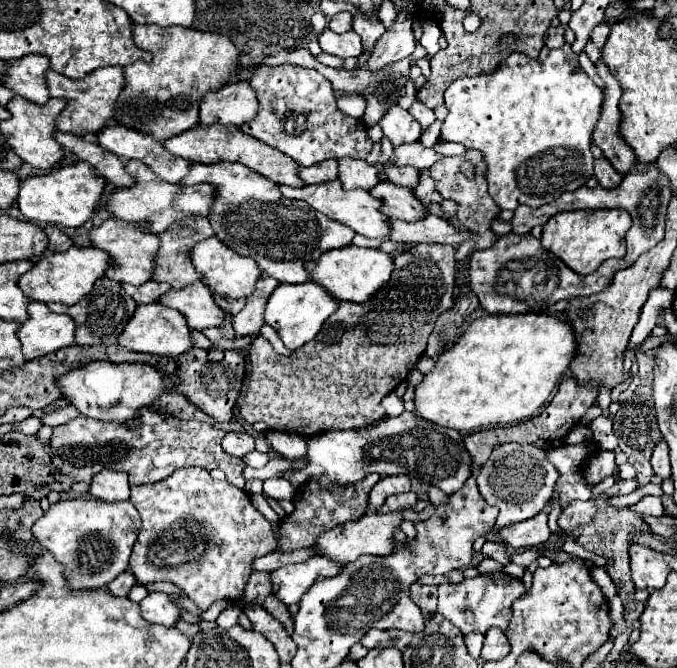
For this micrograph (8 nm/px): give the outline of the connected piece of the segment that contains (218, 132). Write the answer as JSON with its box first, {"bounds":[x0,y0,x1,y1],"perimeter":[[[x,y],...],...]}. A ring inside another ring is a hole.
{"bounds":[164,124,304,186],"perimeter":[[[212,124],[212,126],[194,126],[182,134],[176,134],[174,138],[168,138],[164,142],[164,148],[170,150],[174,156],[180,156],[190,162],[200,162],[200,164],[214,164],[214,162],[240,162],[254,170],[256,174],[276,182],[276,184],[288,184],[288,186],[304,186],[304,182],[298,178],[296,162],[290,162],[286,154],[274,150],[272,146],[266,146],[264,142],[258,142],[254,136],[242,134],[236,126],[222,126],[222,124]]]}

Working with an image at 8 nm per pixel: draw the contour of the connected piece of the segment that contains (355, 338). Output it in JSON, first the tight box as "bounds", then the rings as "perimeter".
{"bounds":[240,244,454,438],"perimeter":[[[416,244],[412,250],[414,252],[404,252],[394,258],[394,270],[388,284],[382,286],[368,302],[340,302],[338,310],[324,322],[324,328],[316,334],[316,338],[298,348],[290,358],[276,354],[264,336],[258,336],[252,342],[250,376],[246,382],[248,392],[240,398],[240,414],[246,422],[264,422],[272,430],[296,432],[310,438],[324,430],[364,428],[386,416],[380,406],[382,398],[408,378],[408,372],[426,350],[428,336],[434,330],[438,316],[454,306],[454,246]]]}

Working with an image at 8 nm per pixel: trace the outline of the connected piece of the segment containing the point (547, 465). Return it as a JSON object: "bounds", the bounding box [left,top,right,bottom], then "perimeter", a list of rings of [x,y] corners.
{"bounds":[476,442,558,532],"perimeter":[[[508,442],[508,444],[494,448],[492,456],[482,464],[476,484],[478,484],[482,498],[490,506],[496,506],[500,510],[496,528],[494,528],[496,532],[502,526],[516,524],[516,522],[536,516],[550,502],[556,480],[558,480],[558,470],[556,466],[552,466],[546,454],[548,454],[548,448],[538,448],[534,444]]]}

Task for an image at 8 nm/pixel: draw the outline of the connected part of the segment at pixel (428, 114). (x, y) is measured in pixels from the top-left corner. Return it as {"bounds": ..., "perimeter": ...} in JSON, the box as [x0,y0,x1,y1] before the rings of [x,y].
{"bounds":[410,100,436,132],"perimeter":[[[418,100],[412,104],[410,114],[412,114],[412,116],[418,120],[418,122],[420,122],[422,132],[424,132],[424,130],[426,130],[426,128],[428,128],[428,126],[434,122],[434,120],[436,120],[434,112],[432,112],[432,110],[428,110],[428,108],[426,108],[422,102],[418,102]]]}

